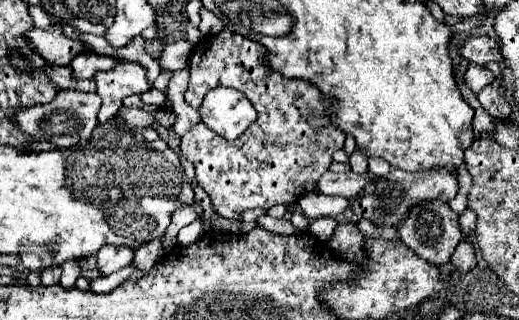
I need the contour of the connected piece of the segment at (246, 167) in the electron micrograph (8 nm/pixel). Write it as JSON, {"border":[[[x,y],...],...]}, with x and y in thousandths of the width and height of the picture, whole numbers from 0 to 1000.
{"border":[[[428,94],[416,113],[393,113],[362,188],[366,263],[355,306],[366,331],[382,338],[401,281],[443,269],[470,288],[497,350],[493,381],[451,444],[428,438],[393,388],[370,394],[351,425],[347,469],[374,513],[382,581],[393,588],[412,663],[428,681],[459,688],[482,650],[566,638],[586,600],[605,594],[613,550],[632,538],[640,481],[663,456],[667,419],[636,381],[636,331],[644,331],[636,306],[620,306],[613,269],[597,269],[597,256],[520,231],[505,206],[509,175],[497,131]]]}

